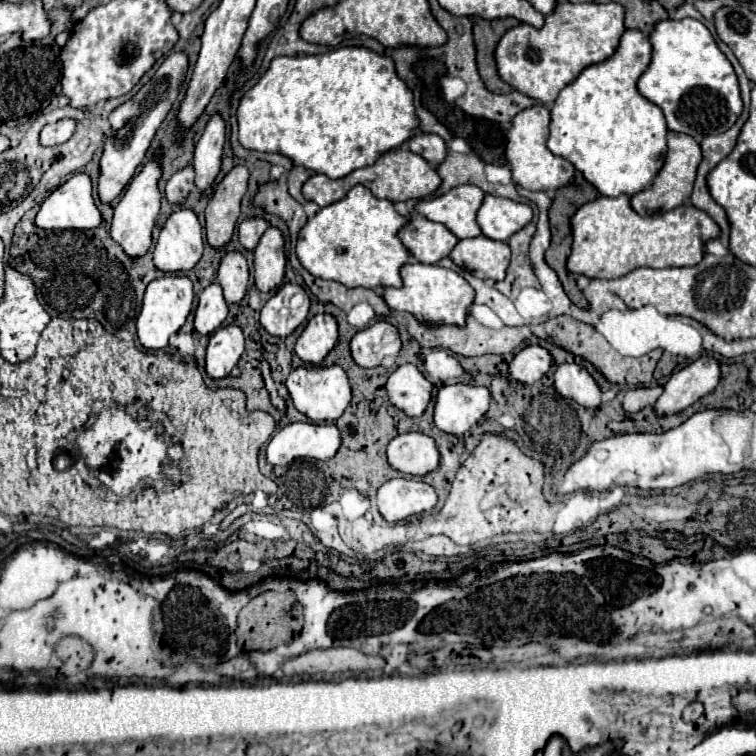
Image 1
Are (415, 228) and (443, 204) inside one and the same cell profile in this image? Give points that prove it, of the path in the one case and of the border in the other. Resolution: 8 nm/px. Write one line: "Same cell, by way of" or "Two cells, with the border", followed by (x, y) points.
Two cells, with the border (414, 213), (420, 214), (421, 216), (424, 216), (426, 219), (429, 219), (430, 221), (442, 223), (442, 225), (445, 225), (459, 240)

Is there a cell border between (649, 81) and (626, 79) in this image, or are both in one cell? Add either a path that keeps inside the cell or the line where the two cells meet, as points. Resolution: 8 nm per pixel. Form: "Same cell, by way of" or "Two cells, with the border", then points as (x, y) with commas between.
Two cells, with the border (648, 36), (648, 41), (652, 44), (650, 64), (640, 75), (637, 88), (648, 101), (662, 109), (669, 130)

